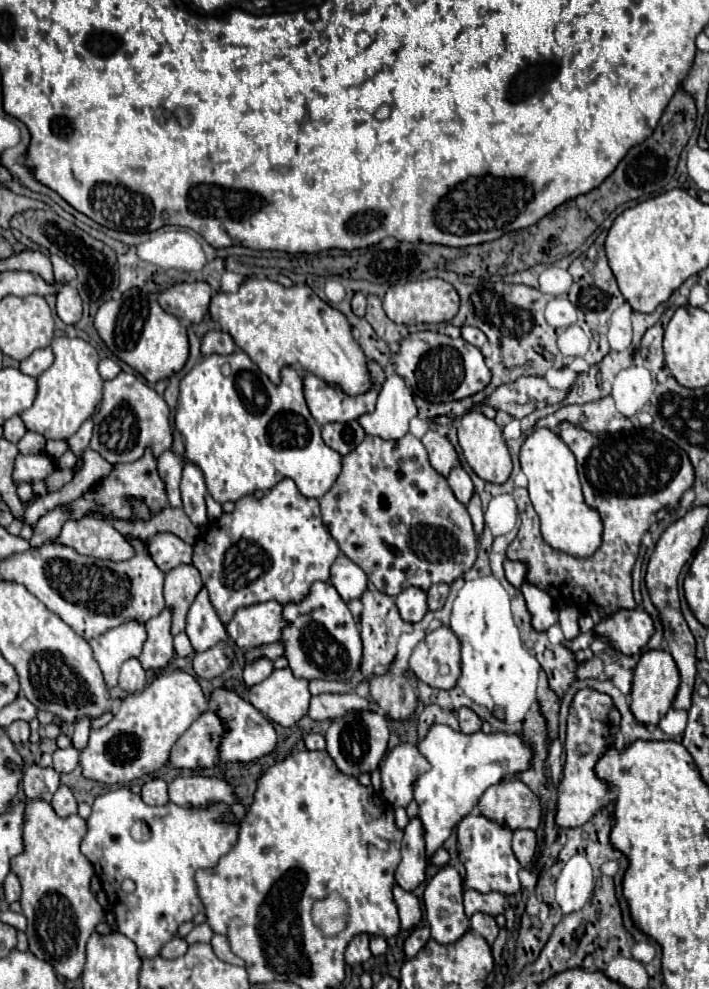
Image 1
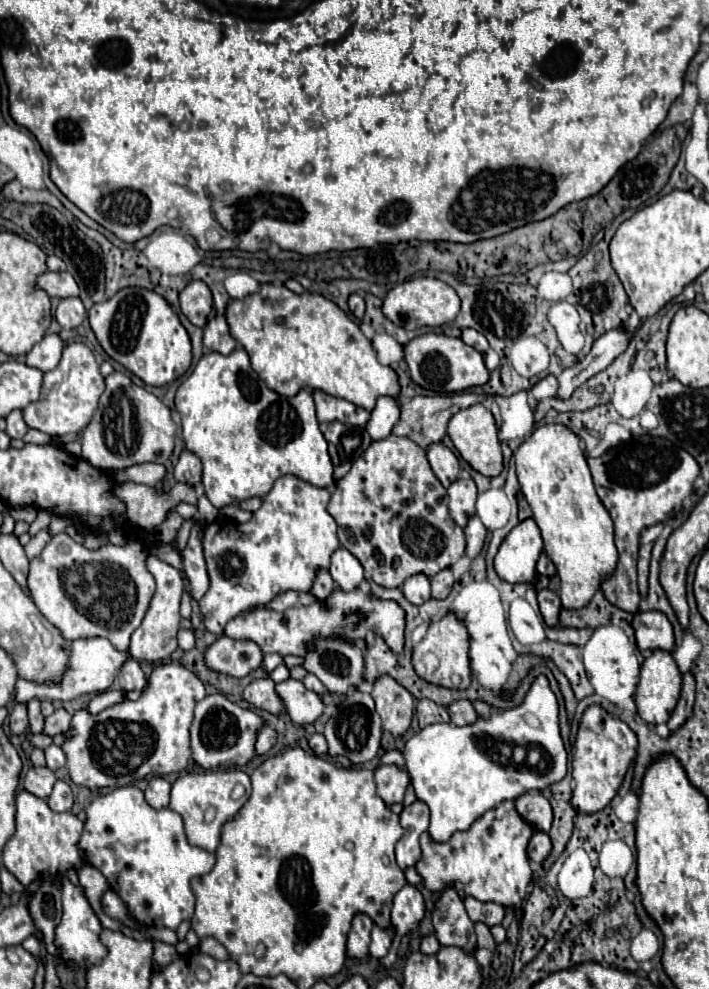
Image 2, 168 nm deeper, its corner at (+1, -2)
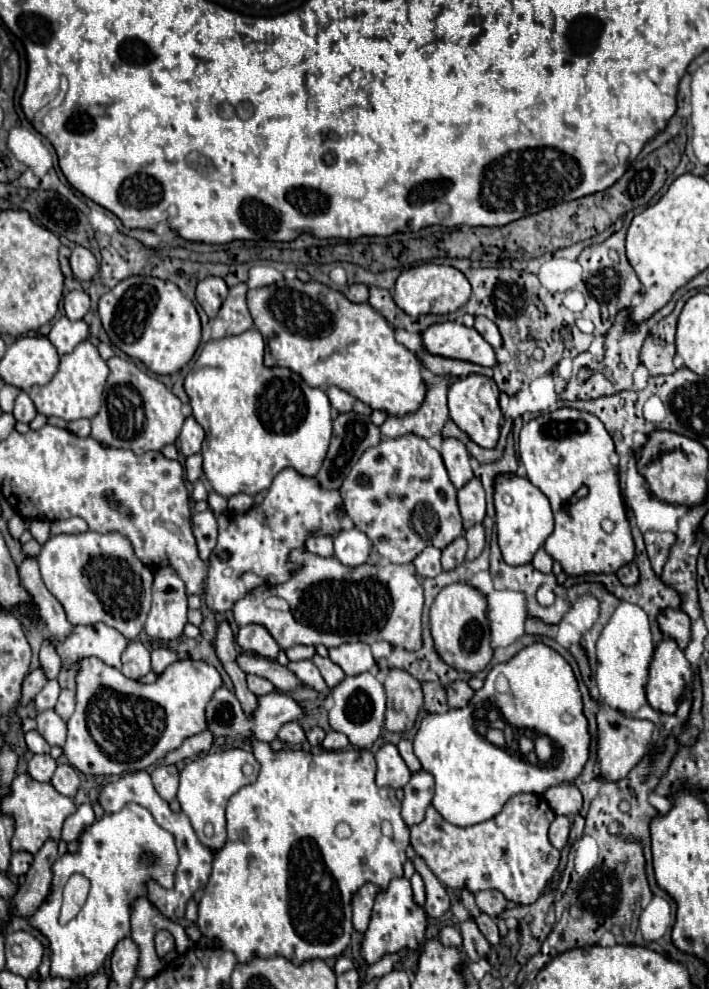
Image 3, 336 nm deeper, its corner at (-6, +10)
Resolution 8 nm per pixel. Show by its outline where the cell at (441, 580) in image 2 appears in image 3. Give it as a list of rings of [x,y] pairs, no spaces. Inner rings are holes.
[[[461,535],[461,537],[457,537],[455,541],[451,541],[443,549],[443,557],[441,557],[443,569],[455,569],[455,567],[459,567],[465,561],[465,553],[467,553],[467,541]]]

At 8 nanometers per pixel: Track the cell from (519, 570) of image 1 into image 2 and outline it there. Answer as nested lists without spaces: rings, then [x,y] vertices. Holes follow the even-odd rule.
[[[532,519],[520,521],[508,533],[494,559],[498,577],[508,583],[534,583],[540,553],[542,537],[538,525]]]

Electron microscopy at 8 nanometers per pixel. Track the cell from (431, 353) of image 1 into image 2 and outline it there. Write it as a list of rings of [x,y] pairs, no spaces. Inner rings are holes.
[[[426,333],[426,335],[414,337],[410,343],[404,345],[404,361],[408,363],[412,381],[422,389],[434,391],[436,395],[452,395],[476,385],[484,385],[488,383],[488,377],[490,377],[484,365],[482,353],[462,343],[462,339],[452,339],[448,335]]]

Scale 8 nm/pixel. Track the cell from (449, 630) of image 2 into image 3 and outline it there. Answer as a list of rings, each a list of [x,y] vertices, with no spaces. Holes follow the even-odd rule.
[[[451,583],[439,591],[437,599],[431,605],[431,633],[441,659],[459,671],[477,673],[493,657],[487,599],[479,589],[471,587],[469,583]]]

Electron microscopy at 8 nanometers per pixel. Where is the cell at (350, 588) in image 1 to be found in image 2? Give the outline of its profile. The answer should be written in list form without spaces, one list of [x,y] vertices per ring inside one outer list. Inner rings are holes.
[[[342,547],[338,551],[334,551],[328,571],[342,591],[358,589],[358,585],[364,579],[364,569],[362,569],[360,561],[350,551],[346,551]]]

